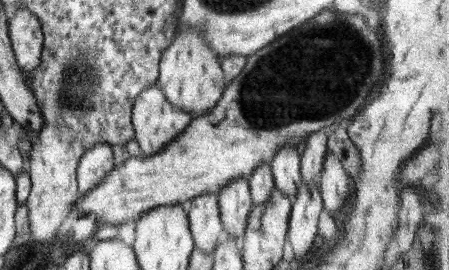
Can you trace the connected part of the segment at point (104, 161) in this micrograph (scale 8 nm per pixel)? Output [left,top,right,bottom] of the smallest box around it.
[76,144,115,196]

